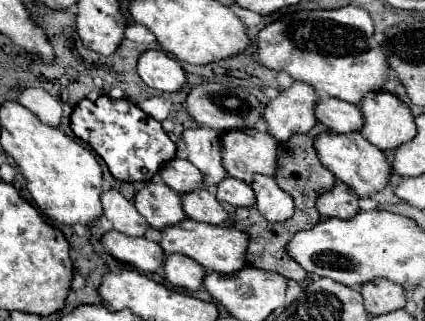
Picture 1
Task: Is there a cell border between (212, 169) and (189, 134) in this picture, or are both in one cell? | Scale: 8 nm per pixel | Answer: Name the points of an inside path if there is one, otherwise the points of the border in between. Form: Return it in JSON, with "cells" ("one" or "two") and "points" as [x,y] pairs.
{"cells":"one","points":[[198,158]]}

